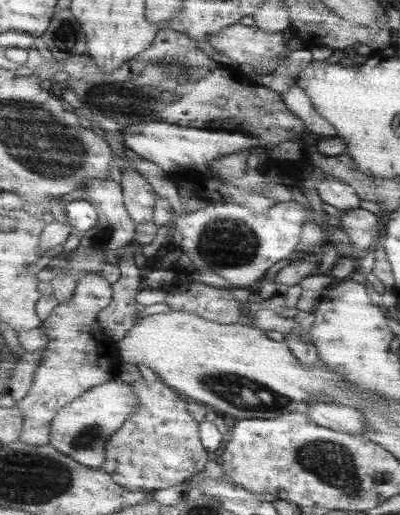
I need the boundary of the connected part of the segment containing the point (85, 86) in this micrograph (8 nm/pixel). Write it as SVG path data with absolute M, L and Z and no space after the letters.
M163 29L159 37L155 39L155 45L151 45L147 51L143 51L139 57L123 63L113 73L103 73L97 65L97 61L91 55L79 55L65 61L63 67L65 73L69 73L69 89L77 93L79 105L89 107L93 113L103 113L103 117L111 117L113 121L121 125L135 125L135 123L149 123L149 121L167 121L173 125L181 125L187 129L205 129L205 131L231 131L231 133L245 133L251 137L257 137L259 141L267 145L295 141L299 143L307 131L305 121L291 111L287 101L281 93L257 85L247 77L245 71L235 67L225 67L223 63L217 63L209 59L197 43L183 33L177 33L173 29Z

